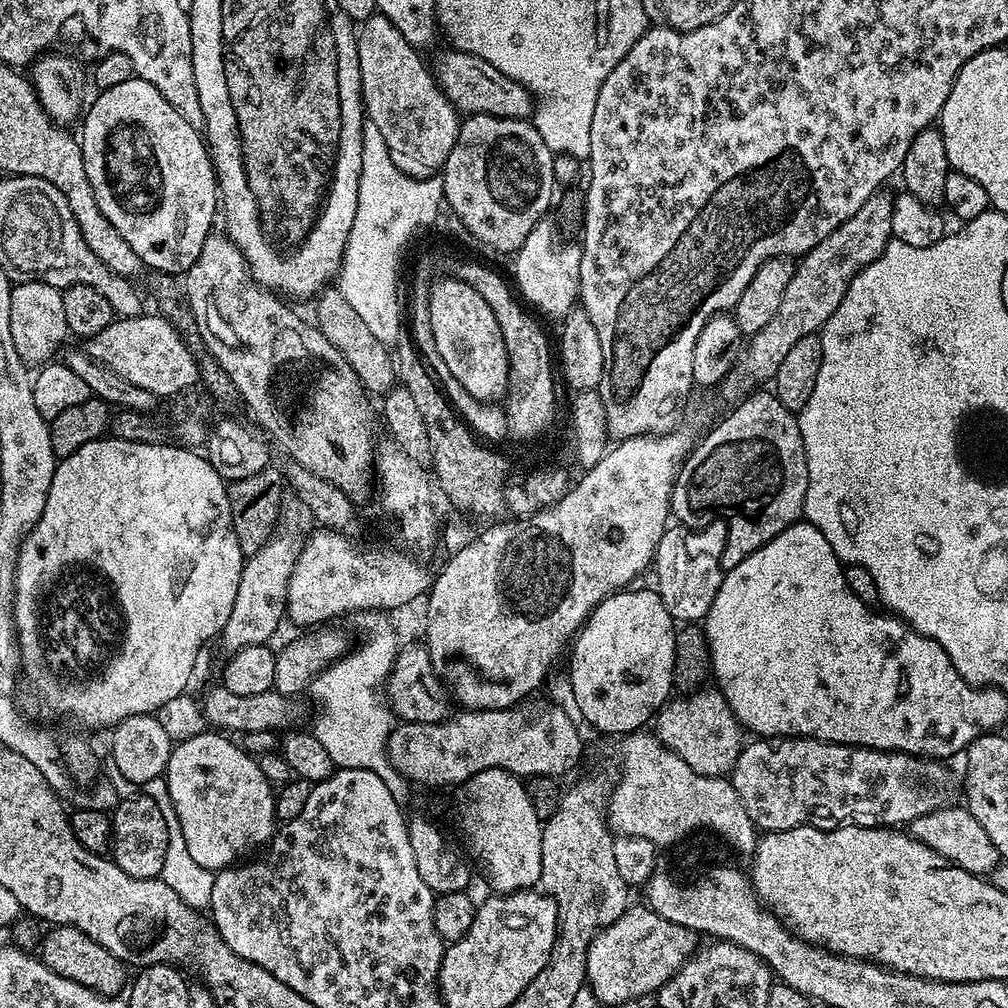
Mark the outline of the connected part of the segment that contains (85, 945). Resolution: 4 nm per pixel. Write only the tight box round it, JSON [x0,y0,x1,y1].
[38,924,130,996]

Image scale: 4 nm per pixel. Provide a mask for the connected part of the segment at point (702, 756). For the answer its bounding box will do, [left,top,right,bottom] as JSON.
[655,686,746,777]

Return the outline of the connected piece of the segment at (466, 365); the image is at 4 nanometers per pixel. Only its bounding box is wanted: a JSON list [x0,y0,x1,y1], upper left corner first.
[428,278,508,402]

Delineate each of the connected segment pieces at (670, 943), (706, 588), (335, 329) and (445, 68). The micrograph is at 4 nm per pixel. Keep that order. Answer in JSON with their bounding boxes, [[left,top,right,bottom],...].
[[586,906,697,1004],[654,526,725,622],[314,287,398,394],[434,50,534,120]]

